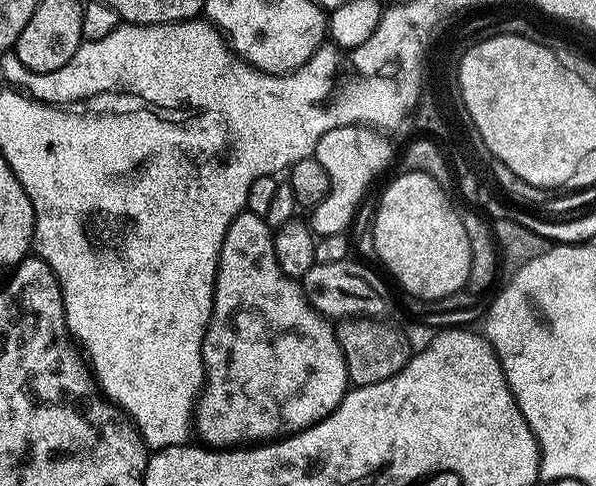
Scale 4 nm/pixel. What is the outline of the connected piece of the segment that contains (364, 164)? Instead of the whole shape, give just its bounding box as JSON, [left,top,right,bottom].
[309,124,391,235]

